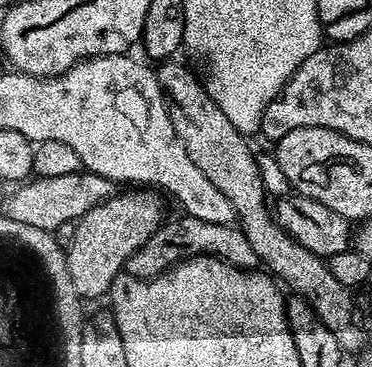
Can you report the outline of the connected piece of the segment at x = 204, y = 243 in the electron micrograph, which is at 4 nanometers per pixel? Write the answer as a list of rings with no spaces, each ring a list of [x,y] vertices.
[[[187,215],[179,216],[175,221],[163,220],[154,234],[126,260],[125,272],[142,281],[149,281],[150,278],[165,273],[179,261],[185,261],[187,257],[219,257],[221,261],[247,271],[253,270],[259,264],[256,251],[252,251],[252,243],[248,243],[237,224],[221,225]]]

